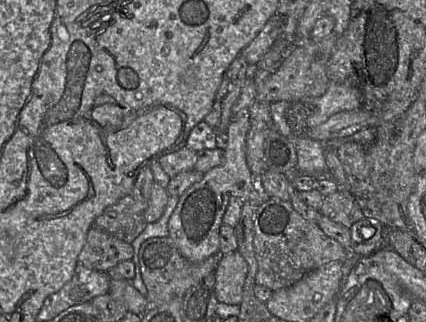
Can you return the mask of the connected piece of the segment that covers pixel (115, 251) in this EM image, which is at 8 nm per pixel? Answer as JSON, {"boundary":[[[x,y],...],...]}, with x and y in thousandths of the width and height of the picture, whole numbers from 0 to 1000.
{"boundary":[[[218,696],[183,811],[207,835],[251,845],[286,811],[310,807],[312,792],[308,755],[286,748]]]}

